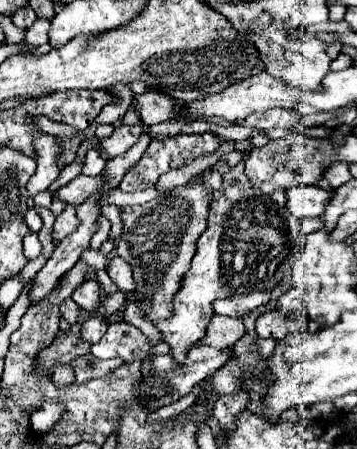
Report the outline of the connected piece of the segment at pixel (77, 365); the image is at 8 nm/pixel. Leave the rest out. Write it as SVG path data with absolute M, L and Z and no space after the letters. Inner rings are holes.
M93 354L79 356L79 358L75 358L75 360L71 362L77 384L89 382L89 380L93 380L93 378L103 378L103 376L107 376L111 370L119 368L121 364L125 364L125 360L121 360L121 358L99 360L99 358L95 358Z

